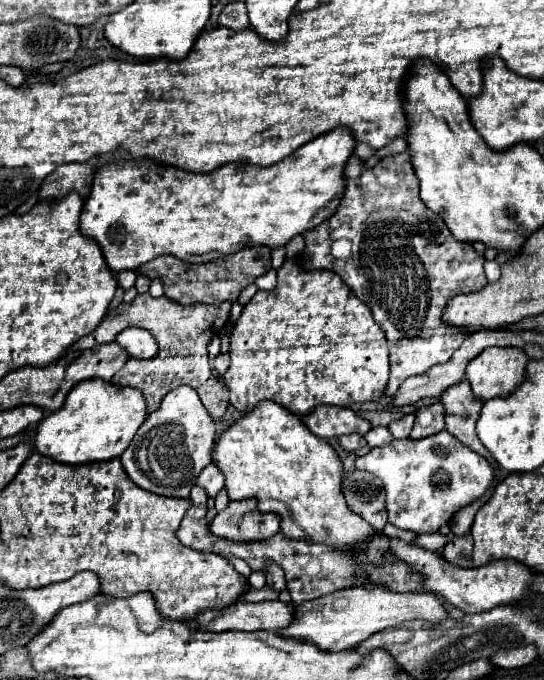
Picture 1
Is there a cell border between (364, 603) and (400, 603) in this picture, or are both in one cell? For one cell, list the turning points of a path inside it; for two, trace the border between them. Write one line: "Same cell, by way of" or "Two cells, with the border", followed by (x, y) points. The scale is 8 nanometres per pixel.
Same cell, by way of (385, 603)

